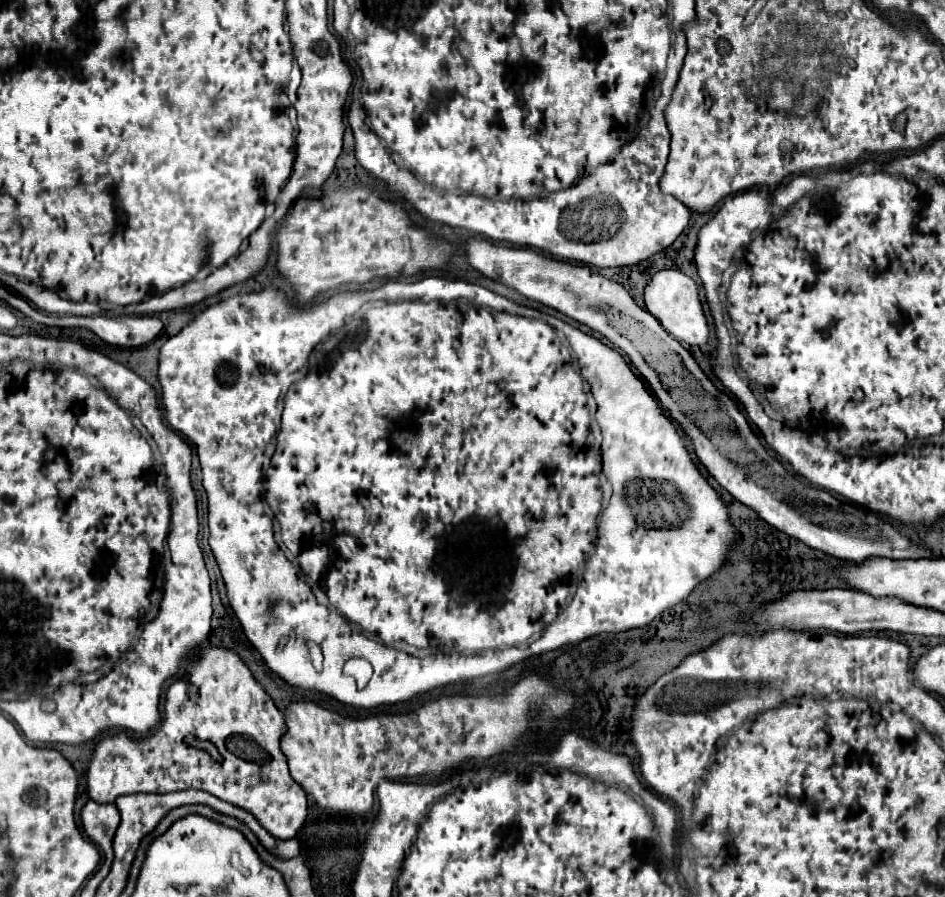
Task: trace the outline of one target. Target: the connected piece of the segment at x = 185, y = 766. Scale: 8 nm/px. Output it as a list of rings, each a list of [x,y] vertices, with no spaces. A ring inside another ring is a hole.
[[[220,645],[201,648],[199,658],[191,660],[187,666],[185,682],[173,682],[169,686],[167,702],[165,702],[165,720],[161,722],[159,728],[151,730],[147,736],[129,736],[127,732],[119,732],[115,736],[105,736],[97,742],[93,756],[91,756],[89,770],[87,770],[89,796],[91,800],[99,804],[107,804],[123,794],[137,794],[137,792],[163,794],[163,792],[197,788],[225,802],[231,802],[235,806],[249,810],[275,838],[289,840],[299,832],[299,828],[303,826],[307,818],[307,794],[291,778],[289,768],[287,768],[287,758],[279,748],[283,730],[285,730],[283,714],[277,710],[271,696],[253,678],[251,670],[241,658],[233,650]],[[189,686],[199,688],[197,702],[191,702],[191,696],[187,692]],[[187,736],[213,742],[219,750],[219,758],[213,758],[203,748],[189,746]]]

